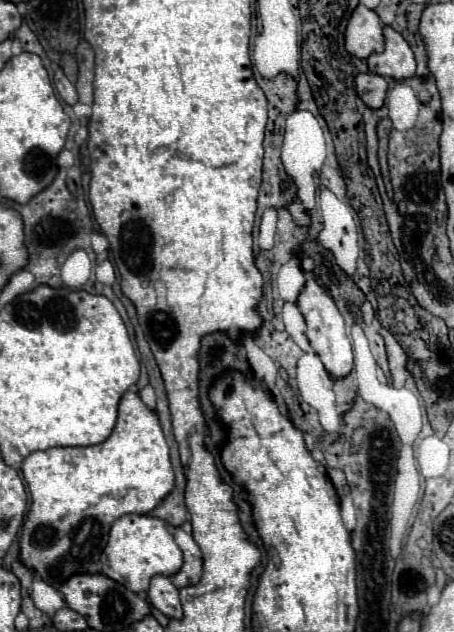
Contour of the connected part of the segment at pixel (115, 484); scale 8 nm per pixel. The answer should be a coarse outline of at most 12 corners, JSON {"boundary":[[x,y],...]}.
{"boundary":[[132,391],[94,447],[34,451],[20,561],[56,589],[100,573],[110,525],[175,485]]}

